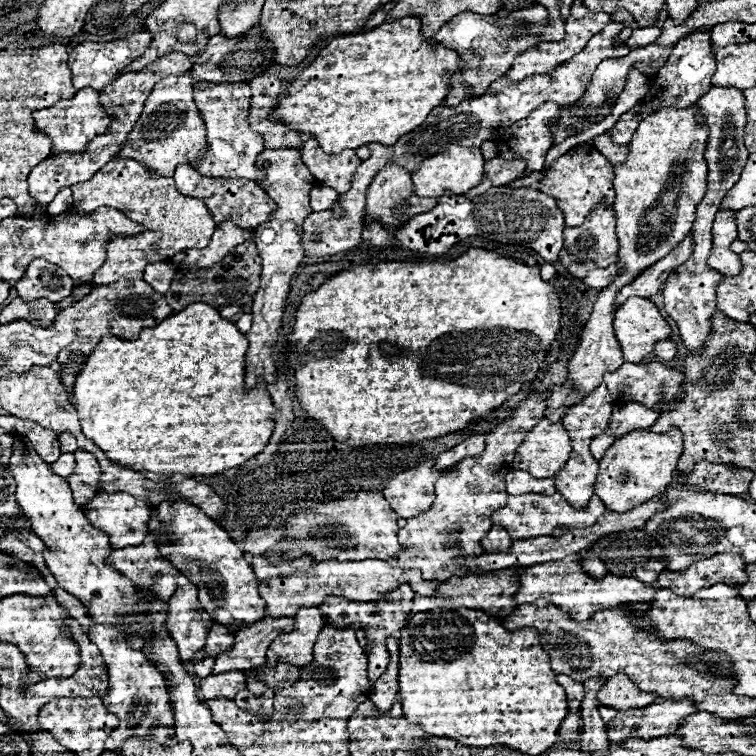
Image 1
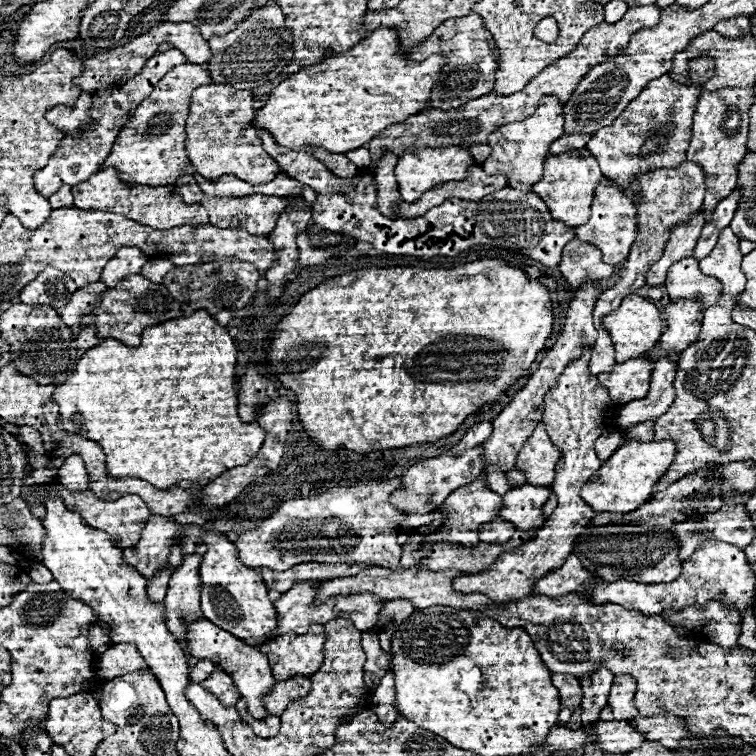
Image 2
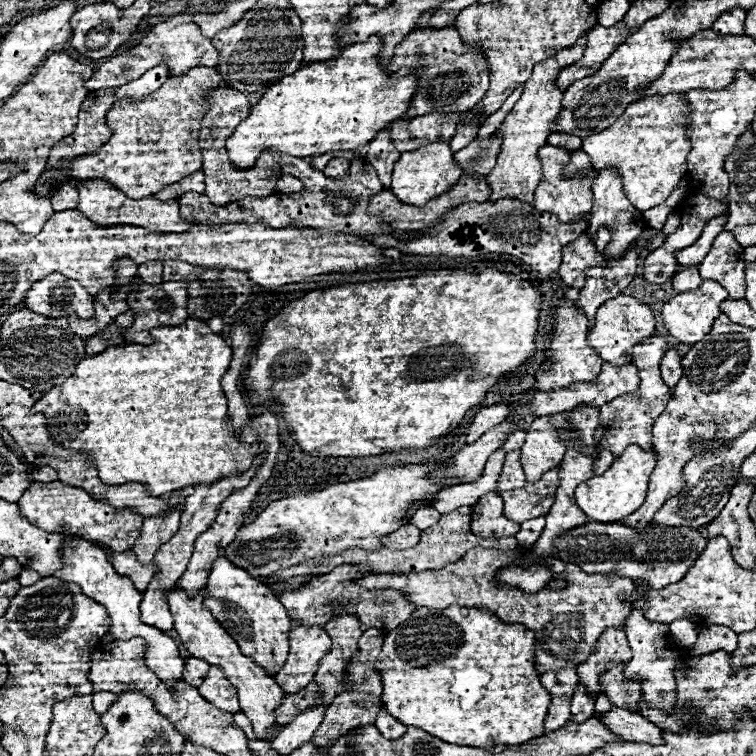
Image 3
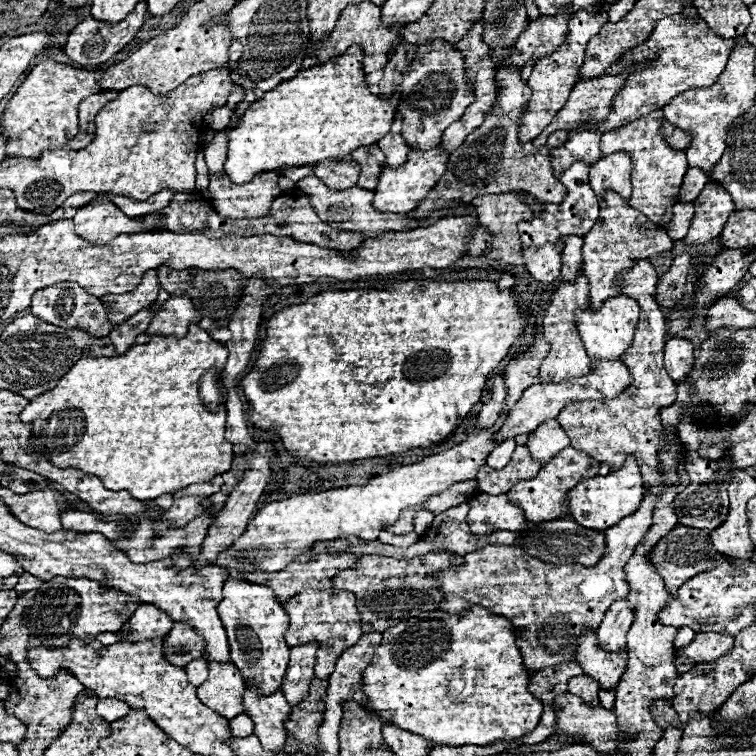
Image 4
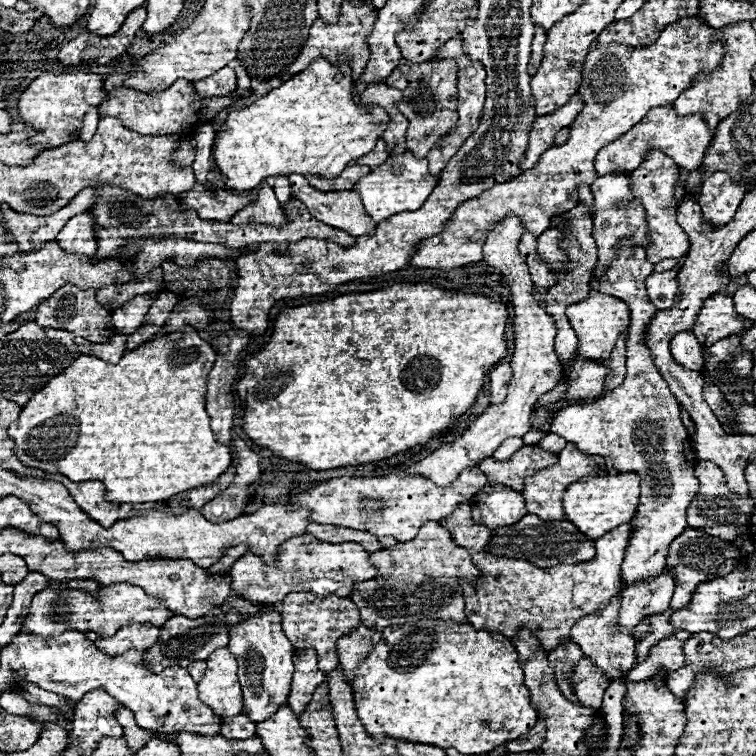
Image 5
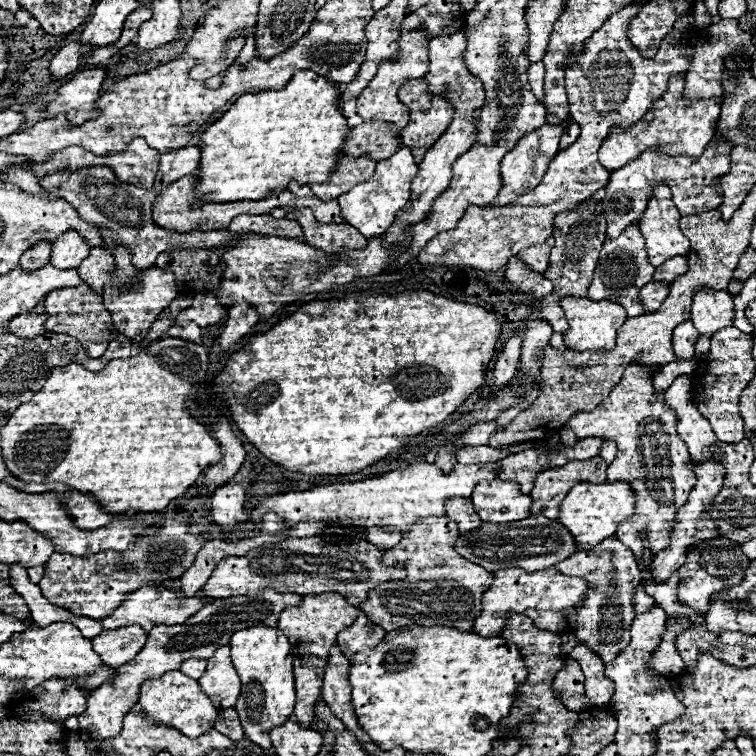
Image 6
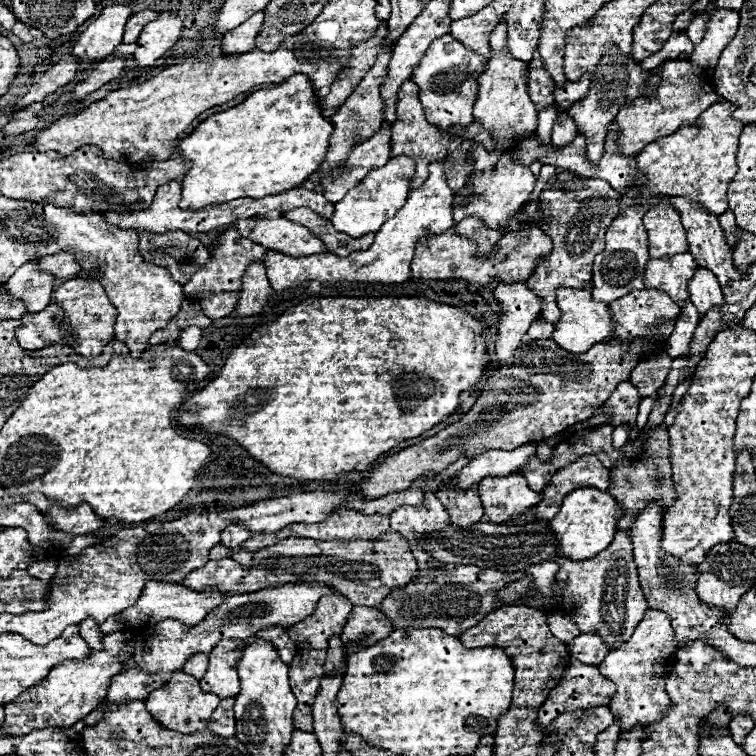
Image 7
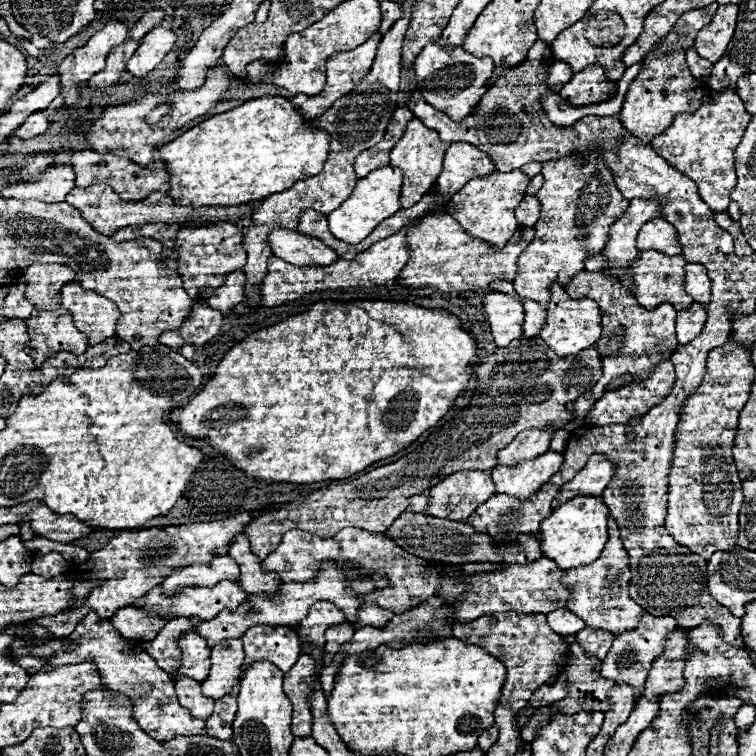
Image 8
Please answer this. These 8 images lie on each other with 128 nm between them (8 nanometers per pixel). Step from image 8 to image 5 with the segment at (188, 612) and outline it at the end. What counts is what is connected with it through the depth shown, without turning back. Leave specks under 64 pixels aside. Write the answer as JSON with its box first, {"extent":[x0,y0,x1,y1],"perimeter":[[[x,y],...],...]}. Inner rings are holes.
{"extent":[22,586,174,638],"perimeter":[[[104,586],[98,594],[98,598],[80,592],[80,590],[52,590],[46,588],[38,592],[30,606],[30,616],[26,618],[22,630],[40,634],[44,638],[48,636],[60,636],[68,628],[76,628],[78,632],[96,632],[100,636],[112,636],[120,626],[132,624],[132,622],[152,622],[152,626],[162,626],[166,620],[170,620],[174,614],[160,602],[160,598],[152,598],[144,594],[138,586]]]}

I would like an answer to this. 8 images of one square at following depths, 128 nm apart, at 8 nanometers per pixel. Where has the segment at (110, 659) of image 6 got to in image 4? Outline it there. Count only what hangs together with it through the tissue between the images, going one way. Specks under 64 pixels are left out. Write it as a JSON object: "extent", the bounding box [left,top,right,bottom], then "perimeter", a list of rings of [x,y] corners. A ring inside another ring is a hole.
{"extent":[118,604,172,642],"perimeter":[[[140,604],[134,616],[128,620],[128,634],[118,636],[126,642],[142,642],[144,638],[162,638],[172,628],[172,618],[152,604]]]}

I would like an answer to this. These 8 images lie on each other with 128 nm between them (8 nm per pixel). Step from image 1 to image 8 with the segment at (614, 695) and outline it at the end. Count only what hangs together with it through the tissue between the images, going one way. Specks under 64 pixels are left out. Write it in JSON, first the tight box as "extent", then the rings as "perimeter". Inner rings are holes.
{"extent":[562,516,644,634],"perimeter":[[[610,516],[608,518],[608,542],[606,542],[600,558],[592,564],[566,570],[566,574],[562,578],[562,582],[566,586],[572,586],[572,594],[566,602],[566,608],[570,612],[574,612],[576,616],[580,616],[586,622],[586,626],[598,626],[612,634],[622,634],[622,632],[636,628],[644,610],[628,596],[630,568],[626,562],[628,562],[628,554],[620,542],[618,524]]]}

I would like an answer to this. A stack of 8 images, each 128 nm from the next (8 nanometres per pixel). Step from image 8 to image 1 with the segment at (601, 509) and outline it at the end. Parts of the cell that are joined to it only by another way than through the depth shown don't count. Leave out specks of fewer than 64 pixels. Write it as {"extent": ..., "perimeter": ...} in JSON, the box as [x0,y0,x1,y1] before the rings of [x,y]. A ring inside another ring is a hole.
{"extent":[594,428,682,512],"perimeter":[[[672,428],[666,434],[654,434],[650,430],[634,430],[622,438],[618,438],[604,454],[600,460],[600,470],[594,482],[594,494],[604,502],[604,506],[612,512],[626,512],[632,510],[634,506],[640,506],[648,502],[654,494],[666,490],[672,482],[672,474],[676,468],[676,462],[682,454],[682,432],[678,428]]]}

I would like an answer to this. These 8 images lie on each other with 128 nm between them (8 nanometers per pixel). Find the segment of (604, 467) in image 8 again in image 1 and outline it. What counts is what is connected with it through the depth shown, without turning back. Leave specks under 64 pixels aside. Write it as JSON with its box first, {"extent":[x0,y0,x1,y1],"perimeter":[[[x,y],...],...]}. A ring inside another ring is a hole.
{"extent":[492,492,606,540],"perimeter":[[[528,492],[528,494],[522,494],[522,496],[508,496],[508,504],[492,514],[492,522],[504,526],[508,530],[508,534],[514,540],[518,540],[518,538],[528,538],[528,536],[548,536],[558,526],[568,528],[568,530],[588,528],[588,526],[596,524],[598,516],[602,516],[604,512],[606,512],[606,506],[596,496],[590,498],[590,502],[584,508],[584,512],[578,512],[558,492],[554,496],[544,496],[544,494]]]}

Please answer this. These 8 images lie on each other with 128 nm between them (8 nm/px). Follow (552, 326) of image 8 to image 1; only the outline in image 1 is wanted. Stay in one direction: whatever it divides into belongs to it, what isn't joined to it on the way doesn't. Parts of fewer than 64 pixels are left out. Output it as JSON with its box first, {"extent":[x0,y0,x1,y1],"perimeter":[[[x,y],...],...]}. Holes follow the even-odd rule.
{"extent":[614,298,672,362],"perimeter":[[[628,298],[614,316],[614,332],[624,362],[642,362],[652,354],[656,342],[672,336],[668,322],[648,298]]]}

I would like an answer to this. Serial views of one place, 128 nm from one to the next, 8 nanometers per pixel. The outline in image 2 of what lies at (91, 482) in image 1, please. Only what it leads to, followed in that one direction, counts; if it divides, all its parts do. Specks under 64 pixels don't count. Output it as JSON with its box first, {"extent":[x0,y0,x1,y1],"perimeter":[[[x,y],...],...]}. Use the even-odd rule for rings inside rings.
{"extent":[58,454,88,492],"perimeter":[[[72,454],[62,464],[62,468],[58,470],[58,482],[64,484],[64,488],[68,488],[68,490],[78,490],[78,492],[88,490],[88,474],[86,474],[84,462],[78,454]]]}

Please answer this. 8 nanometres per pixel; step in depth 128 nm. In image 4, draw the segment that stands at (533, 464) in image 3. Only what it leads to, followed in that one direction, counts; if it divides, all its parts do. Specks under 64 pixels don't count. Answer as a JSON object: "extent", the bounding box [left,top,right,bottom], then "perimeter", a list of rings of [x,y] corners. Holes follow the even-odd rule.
{"extent":[528,420,570,464],"perimeter":[[[556,420],[540,424],[528,438],[528,450],[534,460],[546,464],[550,462],[560,450],[564,450],[570,444],[570,438],[564,434],[560,424]]]}

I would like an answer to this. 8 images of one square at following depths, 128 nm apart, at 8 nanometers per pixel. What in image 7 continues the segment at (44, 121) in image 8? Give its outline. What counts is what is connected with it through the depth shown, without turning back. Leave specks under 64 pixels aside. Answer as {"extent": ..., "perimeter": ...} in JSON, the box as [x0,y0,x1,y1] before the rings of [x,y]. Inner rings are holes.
{"extent":[2,110,38,136],"perimeter":[[[22,110],[20,114],[16,114],[16,116],[12,116],[8,120],[8,124],[4,126],[2,132],[8,134],[8,136],[20,136],[24,132],[34,130],[36,124],[38,124],[38,116],[34,112],[30,112],[30,110]]]}

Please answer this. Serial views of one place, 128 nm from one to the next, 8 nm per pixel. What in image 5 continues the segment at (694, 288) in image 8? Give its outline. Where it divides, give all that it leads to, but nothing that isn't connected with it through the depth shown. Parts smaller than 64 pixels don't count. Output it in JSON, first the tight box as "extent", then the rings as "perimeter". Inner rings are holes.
{"extent":[692,294,746,346],"perimeter":[[[712,294],[704,300],[692,332],[702,346],[712,346],[728,334],[740,334],[746,318],[734,310],[734,302],[726,294]]]}

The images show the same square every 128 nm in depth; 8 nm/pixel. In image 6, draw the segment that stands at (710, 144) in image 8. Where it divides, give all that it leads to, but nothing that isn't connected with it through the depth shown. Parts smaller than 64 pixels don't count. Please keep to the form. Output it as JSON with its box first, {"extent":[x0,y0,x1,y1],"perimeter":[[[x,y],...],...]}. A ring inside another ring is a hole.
{"extent":[602,134,732,238],"perimeter":[[[716,134],[700,158],[668,156],[658,150],[646,150],[640,158],[628,162],[628,166],[614,170],[610,176],[610,182],[606,186],[606,198],[602,200],[604,216],[608,220],[606,236],[616,238],[626,226],[638,222],[642,212],[646,210],[646,204],[648,204],[648,198],[652,196],[652,190],[660,182],[666,182],[666,186],[670,186],[670,190],[674,194],[674,204],[678,206],[682,216],[716,210],[722,202],[722,194],[720,194],[720,188],[714,186],[714,180],[728,172],[730,150],[732,150],[732,146],[728,146],[728,142],[724,142],[724,138],[720,138]]]}

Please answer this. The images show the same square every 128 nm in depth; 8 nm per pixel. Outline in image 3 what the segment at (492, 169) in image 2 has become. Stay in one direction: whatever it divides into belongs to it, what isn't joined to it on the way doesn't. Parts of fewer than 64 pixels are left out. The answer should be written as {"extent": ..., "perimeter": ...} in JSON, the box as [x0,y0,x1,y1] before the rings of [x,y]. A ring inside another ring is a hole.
{"extent":[486,34,586,206],"perimeter":[[[586,34],[580,40],[576,40],[576,46],[570,46],[568,50],[560,50],[560,54],[540,62],[534,68],[530,80],[524,84],[522,98],[516,102],[516,106],[510,110],[510,114],[494,134],[502,138],[502,148],[498,154],[496,168],[486,176],[486,182],[492,190],[490,202],[496,202],[496,198],[520,198],[522,202],[534,206],[534,192],[540,182],[538,148],[546,144],[548,136],[552,134],[550,124],[558,118],[562,110],[560,102],[564,98],[564,92],[556,86],[556,78],[564,66],[570,66],[572,62],[578,62],[582,58],[584,46],[586,46]]]}

